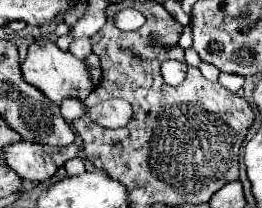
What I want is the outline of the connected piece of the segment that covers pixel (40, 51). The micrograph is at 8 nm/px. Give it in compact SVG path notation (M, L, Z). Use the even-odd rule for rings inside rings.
M37 40L29 46L27 58L21 64L21 72L23 72L23 78L29 84L39 88L57 106L61 106L69 98L85 100L91 94L91 90L95 88L93 82L91 82L91 74L87 72L83 62L79 58L75 58L71 52L59 50L57 44L51 42L51 40Z

